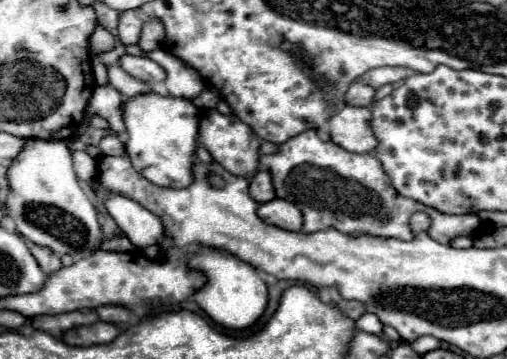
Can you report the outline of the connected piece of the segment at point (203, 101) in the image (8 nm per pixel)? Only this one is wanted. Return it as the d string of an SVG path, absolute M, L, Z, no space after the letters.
M205 89L201 95L191 99L191 103L195 103L195 107L199 107L199 109L215 109L219 97L221 95L215 89Z

